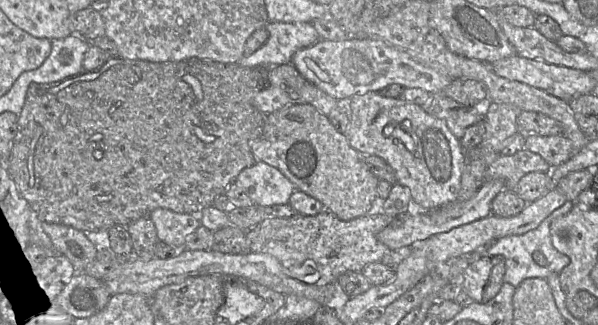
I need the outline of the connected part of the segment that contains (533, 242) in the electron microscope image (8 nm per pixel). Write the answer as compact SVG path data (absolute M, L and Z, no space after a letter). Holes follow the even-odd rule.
M567 200L561 207L554 210L544 221L542 221L537 228L522 235L503 237L486 248L486 254L488 256L504 257L506 267L504 282L510 283L517 288L522 281L528 278L544 278L547 280L550 274L559 274L563 268L570 263L569 257L558 252L553 247L550 236L550 225L555 219L568 214L575 203L576 202ZM535 251L540 251L544 255L546 258L545 266L540 266L534 261L533 253Z

